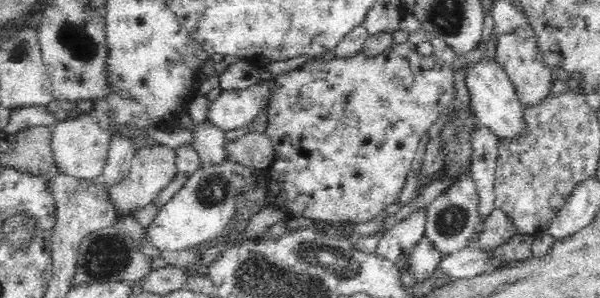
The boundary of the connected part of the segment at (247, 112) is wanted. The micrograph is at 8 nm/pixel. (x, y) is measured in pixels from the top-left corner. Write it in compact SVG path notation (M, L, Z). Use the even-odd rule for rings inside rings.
M257 83L237 92L221 90L218 98L206 105L207 121L224 131L248 126L269 105L273 84Z

